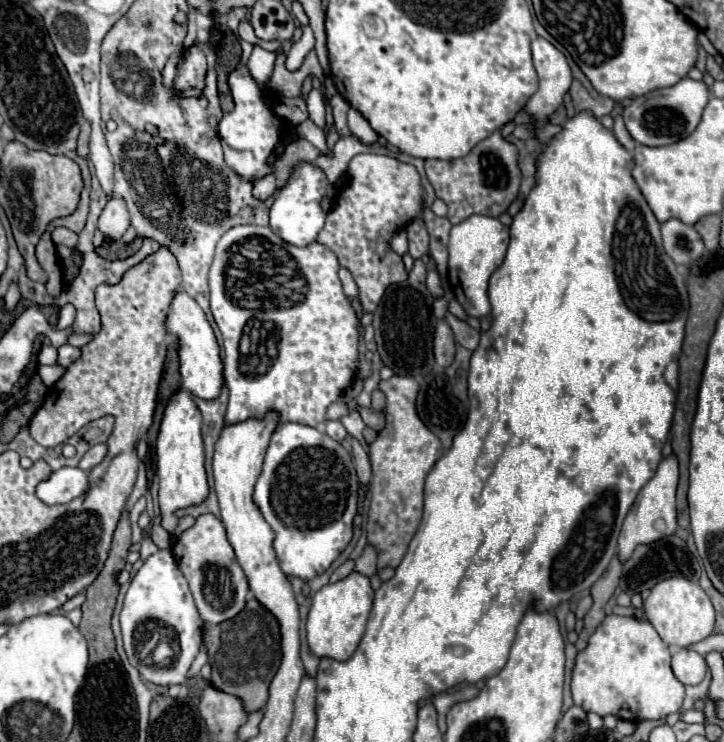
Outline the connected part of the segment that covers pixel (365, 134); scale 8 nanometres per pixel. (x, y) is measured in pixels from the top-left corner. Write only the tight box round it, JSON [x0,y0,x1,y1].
[347,109,377,143]

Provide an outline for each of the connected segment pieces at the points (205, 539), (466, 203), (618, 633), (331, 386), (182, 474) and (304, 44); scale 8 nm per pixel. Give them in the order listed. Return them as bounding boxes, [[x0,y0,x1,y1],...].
[[173,515,249,625],[425,131,521,225],[571,615,685,723],[209,225,359,427],[155,389,209,525],[287,27,315,71]]

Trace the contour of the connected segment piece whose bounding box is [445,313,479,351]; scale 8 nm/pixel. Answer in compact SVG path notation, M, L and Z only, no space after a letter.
M447 313L445 321L449 323L449 327L453 329L455 339L457 339L463 347L467 347L467 349L473 351L473 349L479 345L479 331L477 331L477 329L465 329L467 325L465 325L463 321L459 321L457 317L453 317L451 313Z

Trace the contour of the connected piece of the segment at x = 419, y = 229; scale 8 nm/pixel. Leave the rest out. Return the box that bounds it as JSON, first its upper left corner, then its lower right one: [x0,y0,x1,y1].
[407,219,429,259]

